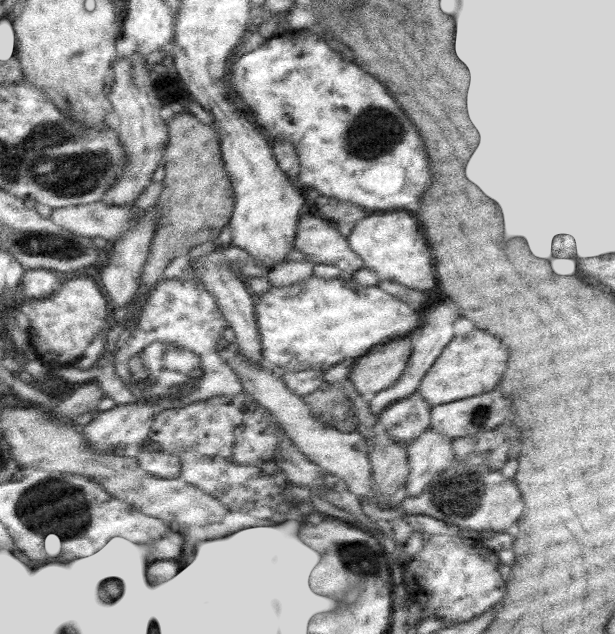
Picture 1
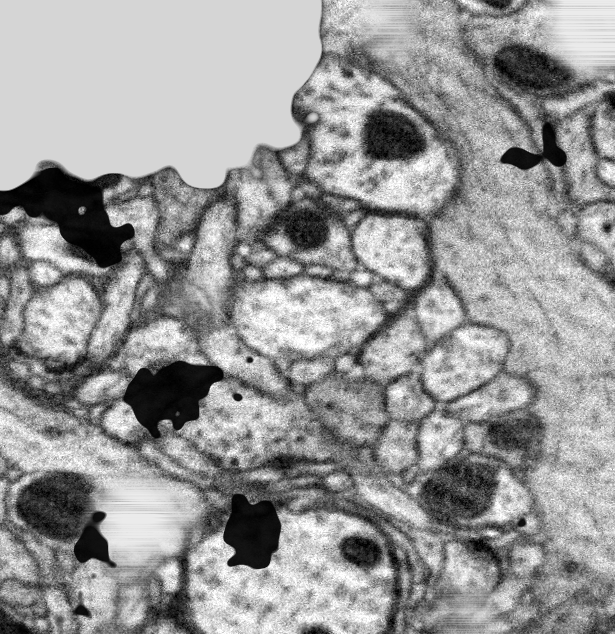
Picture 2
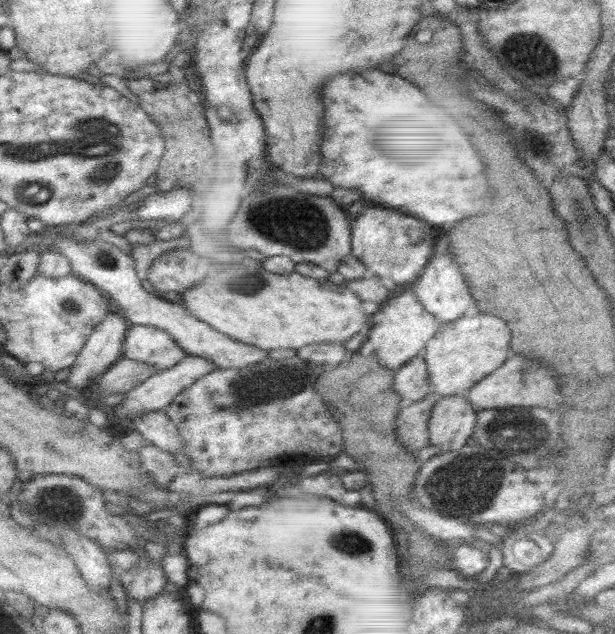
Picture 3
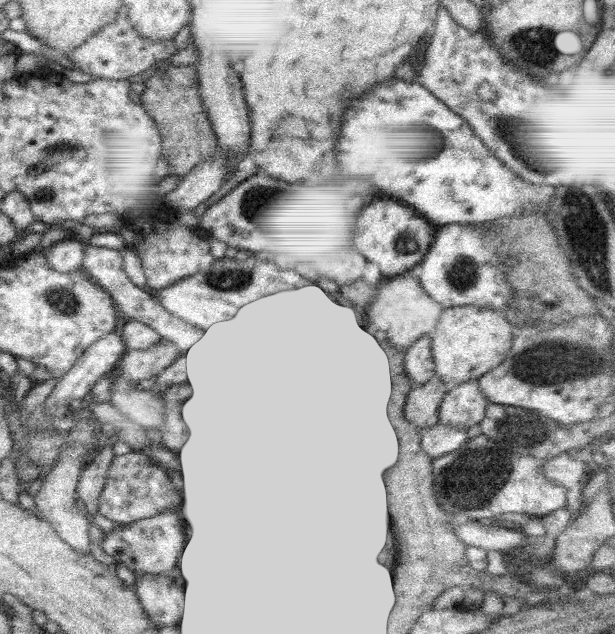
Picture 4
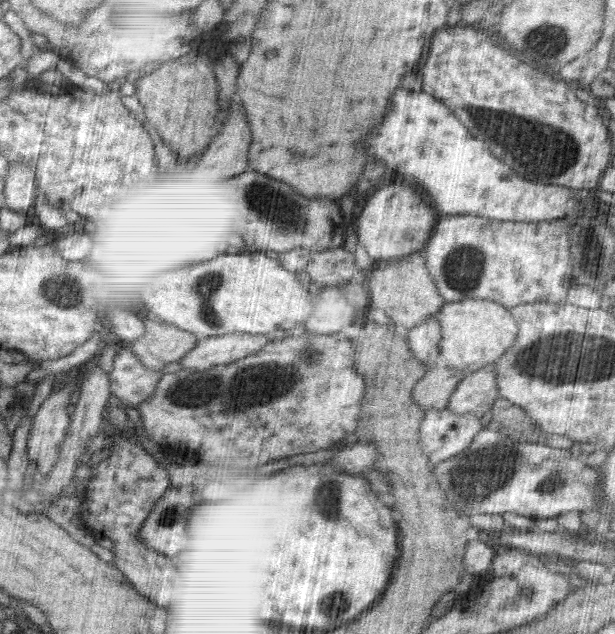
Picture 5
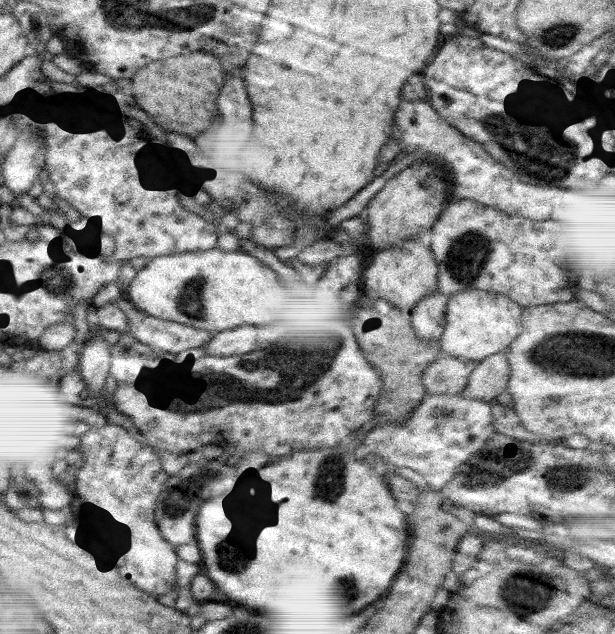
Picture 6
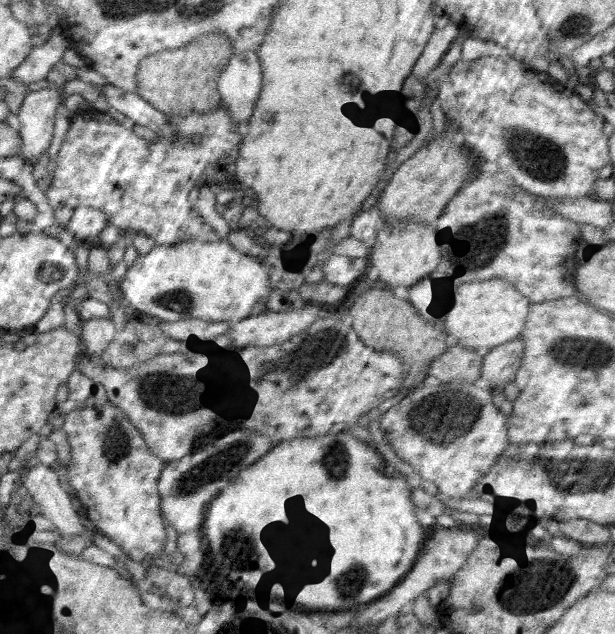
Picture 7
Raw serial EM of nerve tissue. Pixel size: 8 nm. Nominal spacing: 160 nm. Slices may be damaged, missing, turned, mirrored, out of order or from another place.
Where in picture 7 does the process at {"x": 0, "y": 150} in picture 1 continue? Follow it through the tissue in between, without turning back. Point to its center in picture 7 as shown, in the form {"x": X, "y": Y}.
{"x": 142, "y": 187}

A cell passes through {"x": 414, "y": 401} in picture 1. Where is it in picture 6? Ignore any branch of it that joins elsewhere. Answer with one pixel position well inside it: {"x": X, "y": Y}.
{"x": 428, "y": 317}

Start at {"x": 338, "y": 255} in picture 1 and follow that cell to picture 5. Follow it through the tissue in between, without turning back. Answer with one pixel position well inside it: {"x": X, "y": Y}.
{"x": 271, "y": 217}

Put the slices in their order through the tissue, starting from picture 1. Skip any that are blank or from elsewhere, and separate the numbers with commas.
1, 2, 3, 4, 5, 6, 7

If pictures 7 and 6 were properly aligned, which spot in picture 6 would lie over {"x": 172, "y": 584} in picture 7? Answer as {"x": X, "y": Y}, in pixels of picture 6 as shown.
{"x": 172, "y": 584}

